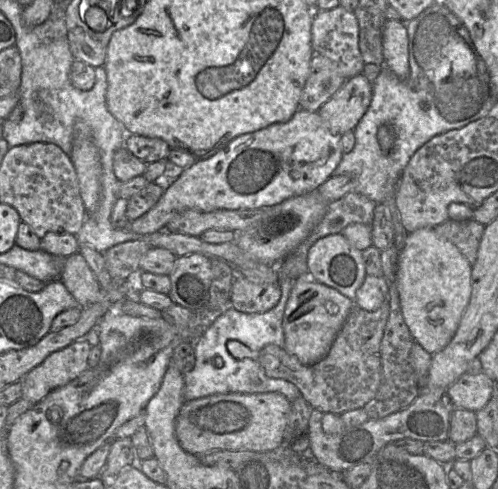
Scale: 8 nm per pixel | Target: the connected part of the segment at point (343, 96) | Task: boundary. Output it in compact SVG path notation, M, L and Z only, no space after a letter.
M363 75L346 80L318 113L331 133L342 136L353 131L372 100L372 83Z

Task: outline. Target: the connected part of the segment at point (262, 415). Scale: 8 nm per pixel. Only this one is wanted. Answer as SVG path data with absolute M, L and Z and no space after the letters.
M278 392L213 394L199 399L186 400L176 420L176 436L183 450L203 455L213 450L268 452L284 445L291 402Z

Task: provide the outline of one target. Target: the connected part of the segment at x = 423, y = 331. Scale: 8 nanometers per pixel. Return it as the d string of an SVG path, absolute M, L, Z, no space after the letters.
M420 228L409 233L399 252L395 284L402 314L414 340L431 355L446 347L458 329L472 294L472 267L460 250L449 240L439 236L435 228Z

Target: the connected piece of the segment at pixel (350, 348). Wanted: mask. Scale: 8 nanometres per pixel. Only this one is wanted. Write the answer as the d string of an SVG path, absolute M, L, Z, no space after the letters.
M389 296L375 311L354 306L337 334L328 354L320 361L303 365L285 348L267 345L261 350L260 361L271 378L292 382L306 401L322 413L342 413L363 408L374 398L382 374L381 343L390 314Z

